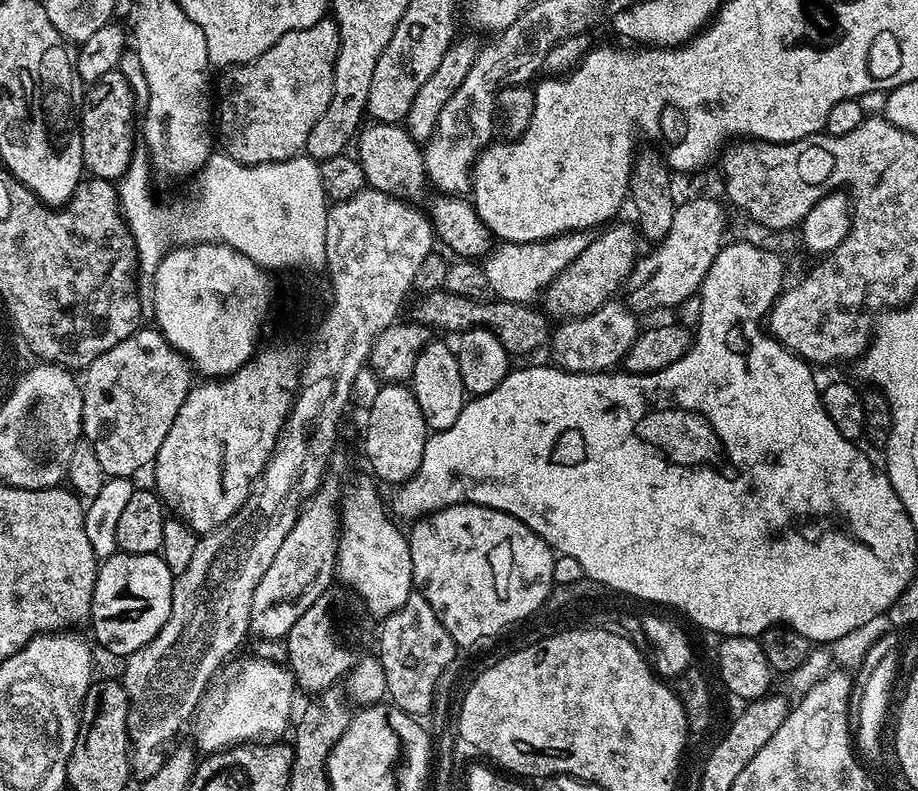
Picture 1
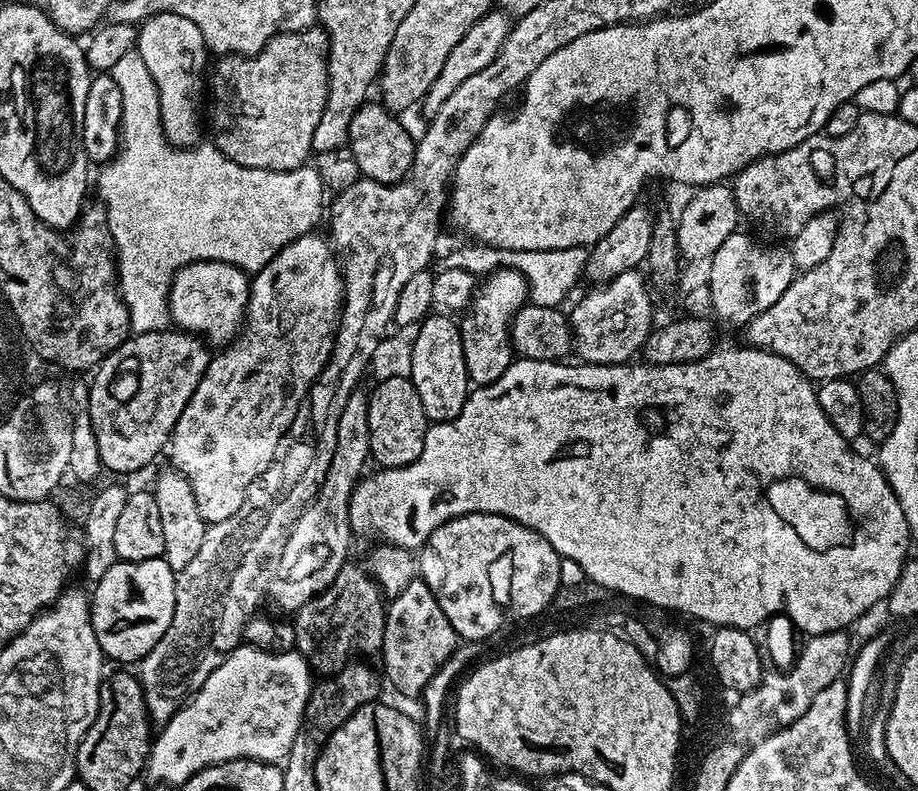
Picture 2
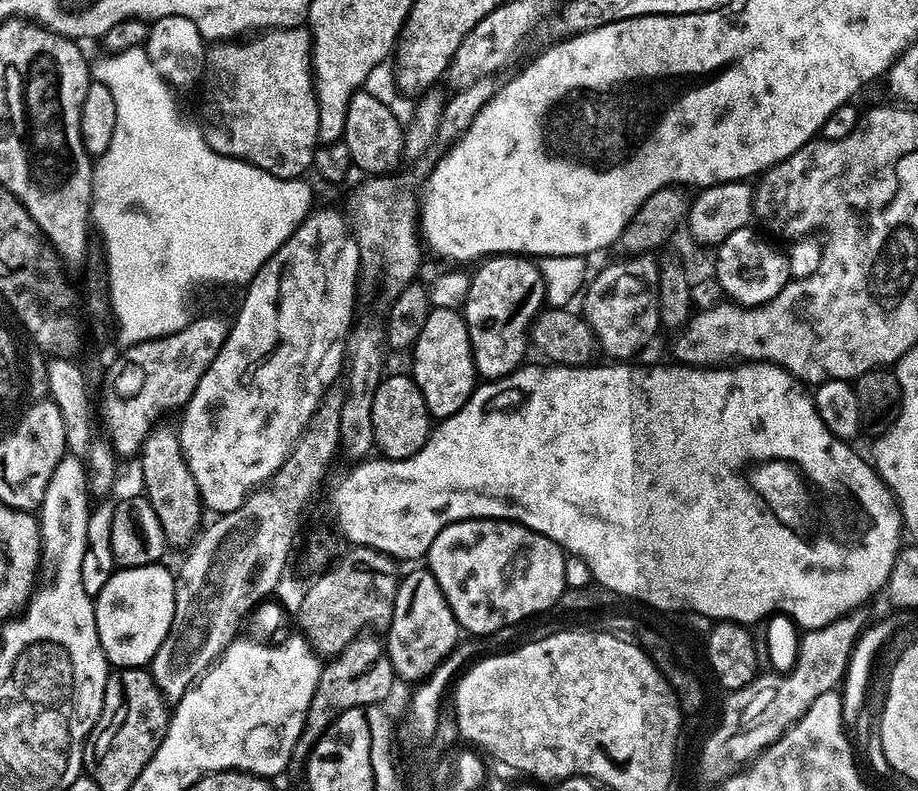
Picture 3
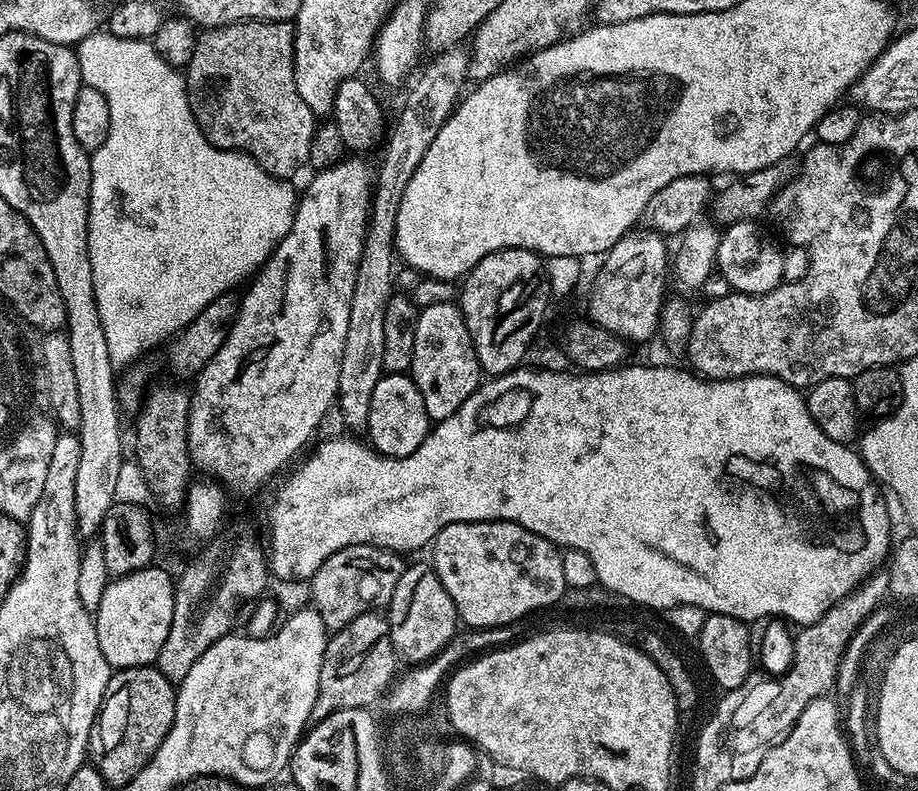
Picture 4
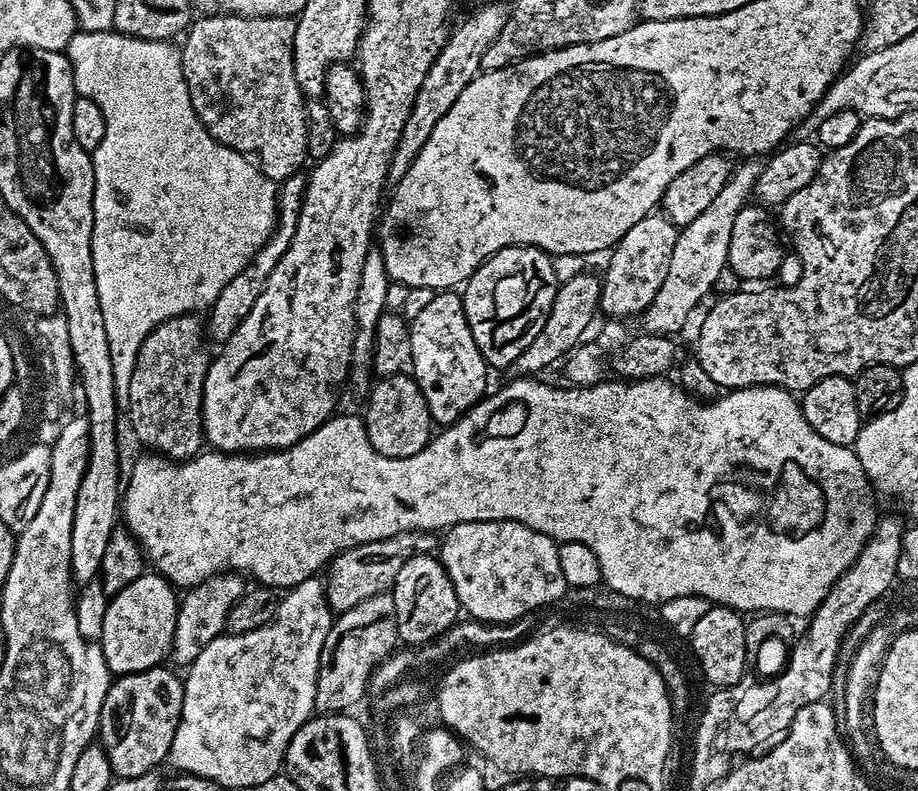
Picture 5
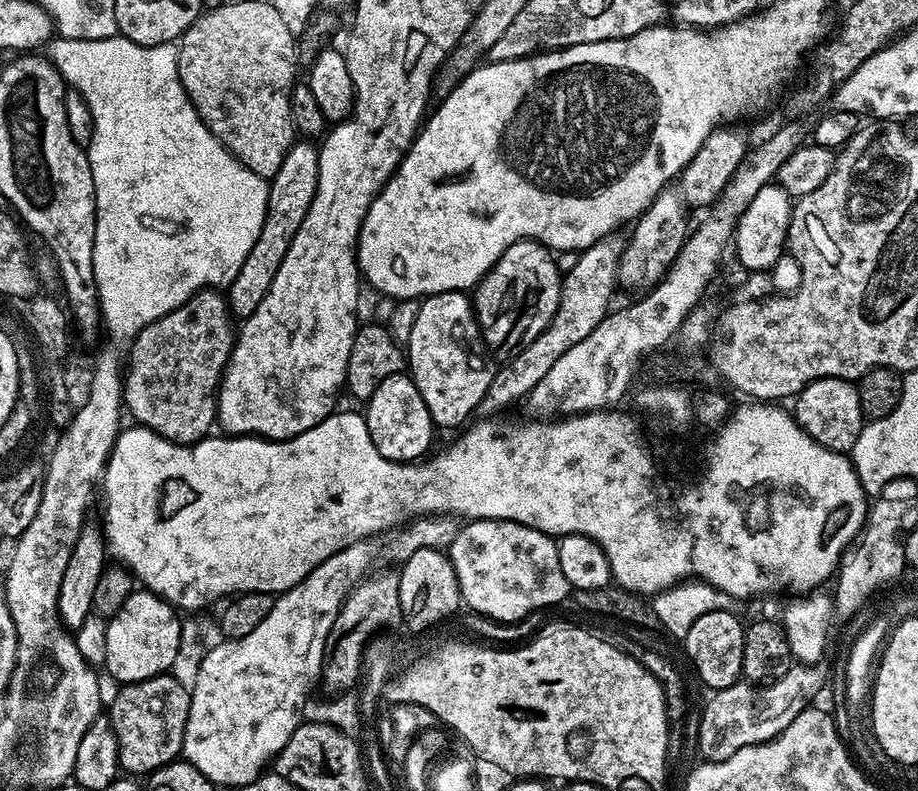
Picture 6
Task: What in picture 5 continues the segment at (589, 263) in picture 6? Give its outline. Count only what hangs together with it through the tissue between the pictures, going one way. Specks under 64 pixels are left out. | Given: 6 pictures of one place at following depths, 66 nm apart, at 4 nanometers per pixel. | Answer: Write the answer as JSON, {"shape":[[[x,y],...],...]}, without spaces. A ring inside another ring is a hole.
{"shape":[[[585,270],[576,273],[574,278],[563,281],[557,287],[554,306],[550,306],[550,314],[546,318],[542,330],[534,337],[534,342],[514,358],[514,362],[506,369],[507,375],[512,378],[532,378],[543,368],[551,364],[559,365],[567,357],[568,353],[581,343],[589,335],[588,327],[592,319],[600,312],[600,286],[602,283],[599,275],[591,276],[591,271]],[[585,335],[585,336],[584,336]]]}

